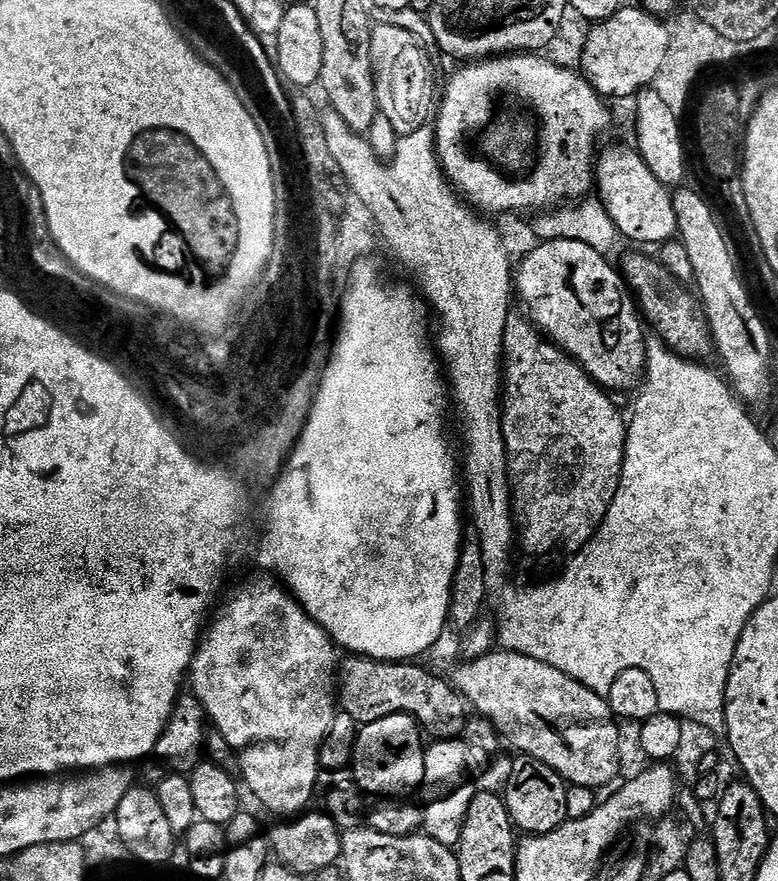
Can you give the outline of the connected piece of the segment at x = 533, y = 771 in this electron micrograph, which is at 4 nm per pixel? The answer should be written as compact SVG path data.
M517 755L507 776L504 776L502 799L507 806L513 827L523 835L541 836L552 833L566 820L565 792L567 785L556 771L541 761L525 755Z

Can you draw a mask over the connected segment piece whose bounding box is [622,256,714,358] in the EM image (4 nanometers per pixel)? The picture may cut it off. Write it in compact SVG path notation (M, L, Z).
M648 256L626 257L624 268L622 267L622 280L630 289L631 295L638 301L643 319L647 321L650 328L652 323L651 331L659 336L672 351L685 358L704 358L700 356L713 351L714 345L712 334L708 330L708 318L704 314L699 299L685 285L676 281L663 268L659 259L652 257L651 260Z

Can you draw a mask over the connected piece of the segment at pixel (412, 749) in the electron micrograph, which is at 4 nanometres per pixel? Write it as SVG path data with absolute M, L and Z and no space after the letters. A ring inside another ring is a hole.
M402 713L370 722L359 729L356 749L352 752L350 772L355 783L365 793L377 792L380 798L392 798L395 792L404 792L407 788L419 789L424 782L424 754L426 749L419 724Z

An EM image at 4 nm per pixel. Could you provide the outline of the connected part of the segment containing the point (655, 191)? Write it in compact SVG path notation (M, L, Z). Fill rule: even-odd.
M635 147L608 148L598 160L594 172L594 188L619 235L636 244L661 246L677 235L672 192L650 172L650 167Z

